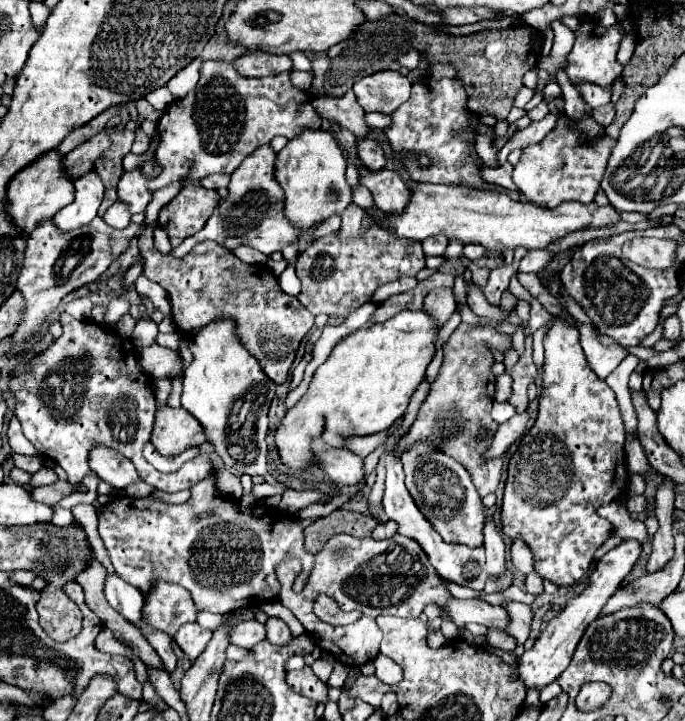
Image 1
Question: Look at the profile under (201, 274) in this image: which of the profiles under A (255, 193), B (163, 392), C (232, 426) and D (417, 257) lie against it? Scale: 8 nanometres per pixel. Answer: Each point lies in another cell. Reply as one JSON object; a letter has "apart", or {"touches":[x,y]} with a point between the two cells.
{"A":{"touches":[197,244]},"B":"apart","C":{"touches":[242,344]},"D":{"touches":[305,306]}}

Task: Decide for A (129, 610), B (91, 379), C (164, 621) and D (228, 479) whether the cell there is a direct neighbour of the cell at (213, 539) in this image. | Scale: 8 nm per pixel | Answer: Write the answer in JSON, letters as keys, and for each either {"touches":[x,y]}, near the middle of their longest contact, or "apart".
{"A":{"touches":[129,583]},"B":{"touches":[201,480]},"C":{"touches":[169,582]},"D":{"touches":[220,491]}}

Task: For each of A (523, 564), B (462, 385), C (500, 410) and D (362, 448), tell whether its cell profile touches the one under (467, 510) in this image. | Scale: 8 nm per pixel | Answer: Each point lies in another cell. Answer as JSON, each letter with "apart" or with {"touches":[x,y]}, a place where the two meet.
{"A":"apart","B":{"touches":[451,457]},"C":"apart","D":"apart"}

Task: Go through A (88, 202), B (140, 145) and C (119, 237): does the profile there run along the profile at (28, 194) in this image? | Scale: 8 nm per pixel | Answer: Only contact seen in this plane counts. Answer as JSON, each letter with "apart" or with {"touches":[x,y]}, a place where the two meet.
{"A":{"touches":[69,202]},"B":"apart","C":{"touches":[38,223]}}

